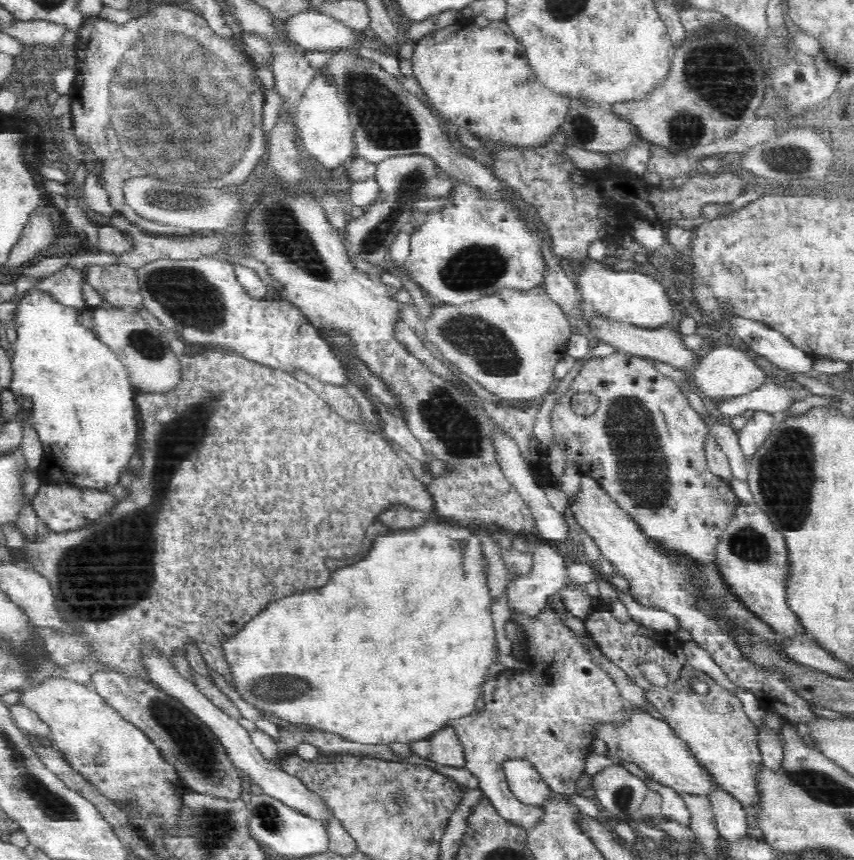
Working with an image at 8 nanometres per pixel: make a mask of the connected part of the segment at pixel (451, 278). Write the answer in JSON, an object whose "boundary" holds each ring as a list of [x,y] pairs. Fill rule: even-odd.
{"boundary":[[[454,182],[451,197],[456,206],[450,206],[442,214],[428,214],[424,225],[411,234],[411,255],[402,264],[424,293],[442,302],[464,303],[492,294],[499,288],[528,290],[542,283],[545,268],[537,245],[539,238],[529,230],[529,226],[525,226],[503,204],[490,202],[482,198],[475,188],[459,182]]]}

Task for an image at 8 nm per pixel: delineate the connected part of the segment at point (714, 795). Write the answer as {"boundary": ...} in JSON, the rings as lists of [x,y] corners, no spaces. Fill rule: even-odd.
{"boundary":[[[712,788],[707,798],[712,806],[719,835],[724,835],[731,844],[747,836],[746,806],[722,788]]]}

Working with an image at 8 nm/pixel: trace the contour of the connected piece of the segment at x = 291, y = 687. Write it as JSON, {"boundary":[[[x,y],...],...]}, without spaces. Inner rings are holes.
{"boundary":[[[436,515],[428,525],[422,526],[421,528],[416,528],[413,530],[398,530],[390,531],[389,534],[380,536],[376,538],[374,542],[373,550],[370,550],[368,556],[360,560],[360,562],[354,564],[354,566],[346,566],[340,568],[333,573],[333,576],[329,579],[329,582],[322,586],[322,588],[312,589],[302,593],[292,594],[288,598],[284,598],[278,602],[272,602],[266,610],[262,610],[258,613],[258,616],[254,617],[253,620],[247,622],[236,634],[226,637],[219,646],[219,652],[223,657],[223,662],[227,664],[227,674],[229,674],[230,684],[238,692],[238,696],[242,698],[242,702],[254,706],[260,713],[263,712],[264,716],[269,716],[269,718],[275,718],[275,720],[282,720],[285,724],[290,724],[297,726],[298,728],[303,728],[304,730],[319,732],[320,734],[333,734],[334,736],[339,736],[344,740],[350,742],[355,742],[356,744],[367,744],[368,746],[392,746],[392,744],[416,744],[416,742],[424,742],[424,740],[430,740],[434,734],[440,732],[442,728],[449,726],[449,722],[456,720],[458,718],[464,718],[466,716],[472,715],[477,707],[481,704],[482,692],[480,692],[484,680],[485,672],[490,664],[490,661],[495,657],[495,634],[493,631],[493,620],[491,617],[491,604],[492,600],[489,595],[489,589],[487,584],[487,578],[484,578],[482,568],[482,549],[481,540],[472,528],[462,526],[454,527],[449,524],[440,524],[436,521]]]}

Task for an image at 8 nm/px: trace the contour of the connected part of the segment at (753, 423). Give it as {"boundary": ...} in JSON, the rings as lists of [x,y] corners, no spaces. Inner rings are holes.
{"boundary":[[[756,412],[743,429],[738,431],[738,445],[748,466],[754,460],[754,454],[758,454],[758,450],[766,443],[773,428],[772,414]]]}

